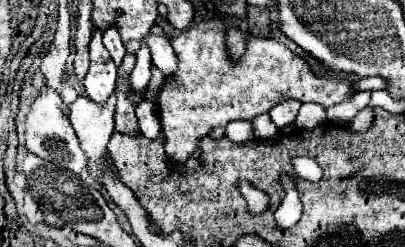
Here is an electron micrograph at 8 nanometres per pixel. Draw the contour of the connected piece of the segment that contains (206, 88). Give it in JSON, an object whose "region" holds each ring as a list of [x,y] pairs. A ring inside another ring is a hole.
{"region":[[[218,17],[190,25],[190,29],[172,39],[172,47],[178,55],[178,71],[164,79],[156,105],[164,129],[166,155],[176,163],[186,161],[210,129],[226,127],[234,119],[254,119],[268,113],[280,101],[298,99],[330,107],[354,97],[350,81],[316,77],[300,57],[274,39],[248,35],[248,53],[244,53],[240,63],[230,63],[224,43],[224,23]]]}

